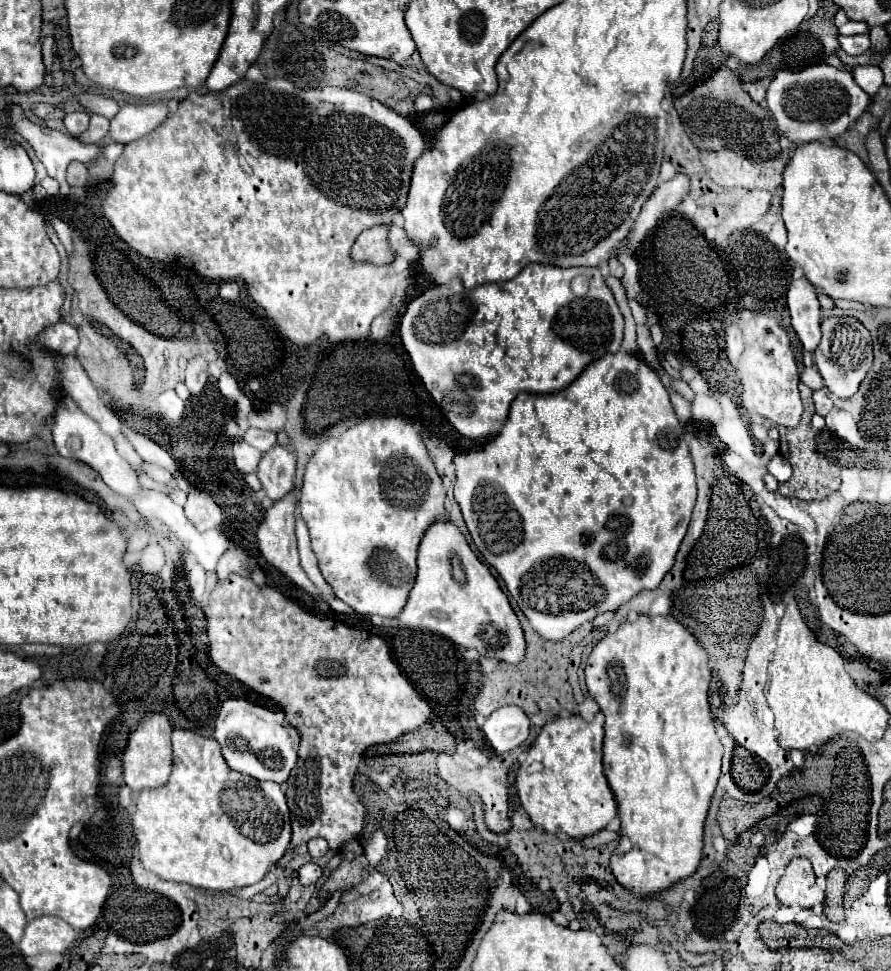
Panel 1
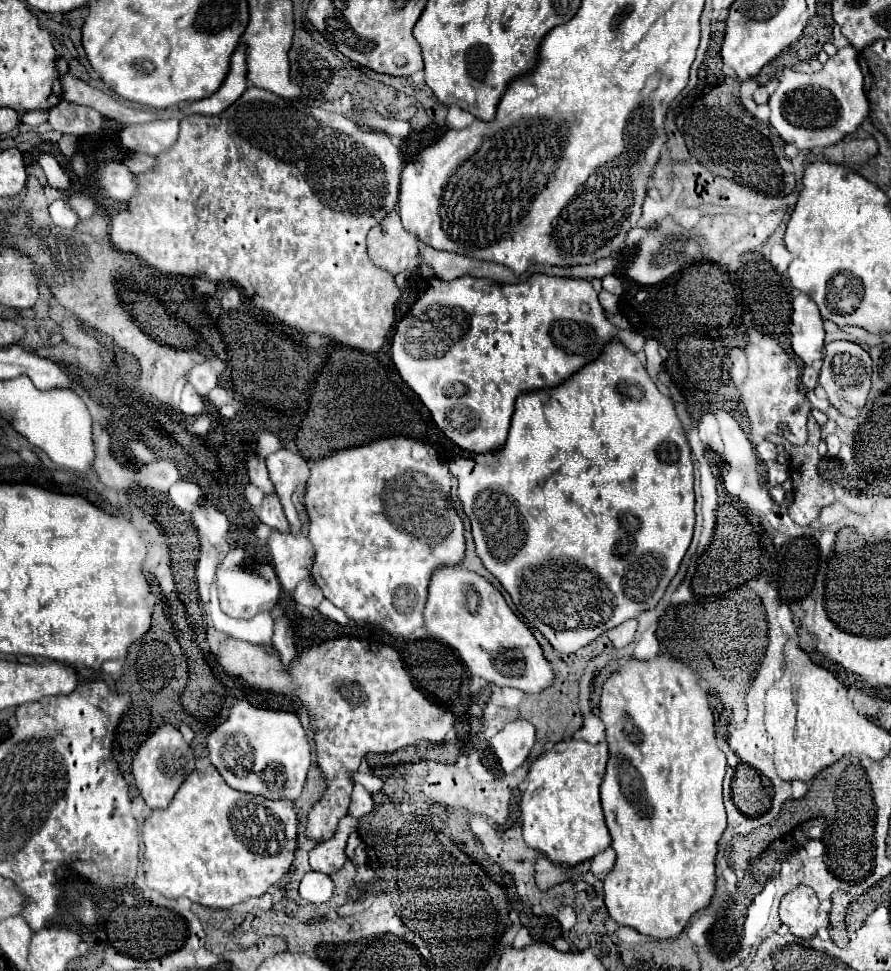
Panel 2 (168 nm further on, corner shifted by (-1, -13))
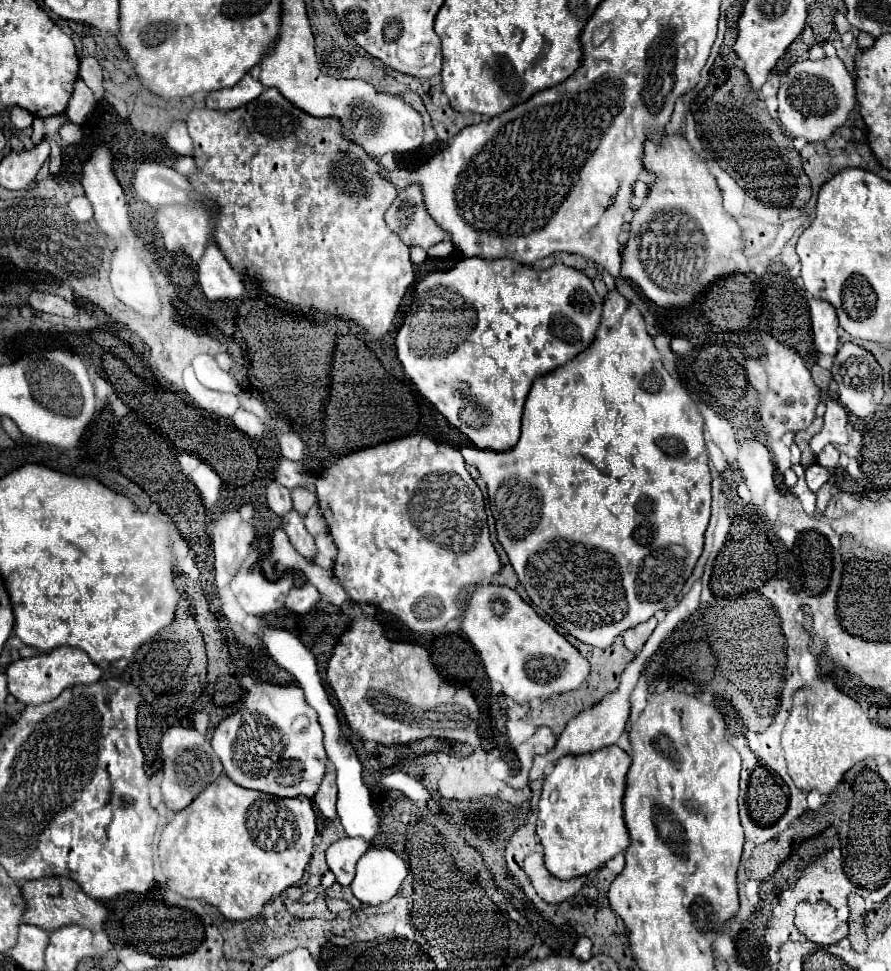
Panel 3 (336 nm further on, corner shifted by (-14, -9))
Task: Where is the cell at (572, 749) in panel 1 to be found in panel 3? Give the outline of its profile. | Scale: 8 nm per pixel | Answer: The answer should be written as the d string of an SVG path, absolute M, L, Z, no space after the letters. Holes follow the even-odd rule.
M617 745L581 755L563 755L545 777L539 799L537 837L545 847L545 865L559 879L587 875L629 847L623 821L623 789L631 757Z

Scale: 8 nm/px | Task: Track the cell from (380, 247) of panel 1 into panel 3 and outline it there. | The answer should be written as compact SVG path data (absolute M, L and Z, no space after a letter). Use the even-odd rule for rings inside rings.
M409 185L399 191L385 213L385 223L407 247L421 247L427 251L447 237L425 211L419 185Z

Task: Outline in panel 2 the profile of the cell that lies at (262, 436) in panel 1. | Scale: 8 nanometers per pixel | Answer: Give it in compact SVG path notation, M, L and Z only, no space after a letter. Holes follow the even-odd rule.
M282 449L274 455L270 455L266 461L268 461L268 469L270 469L270 479L276 487L276 493L282 501L286 517L292 525L292 533L302 535L302 523L300 523L296 507L292 503L292 493L296 491L296 487L300 483L306 483L306 479L308 479L306 459Z

